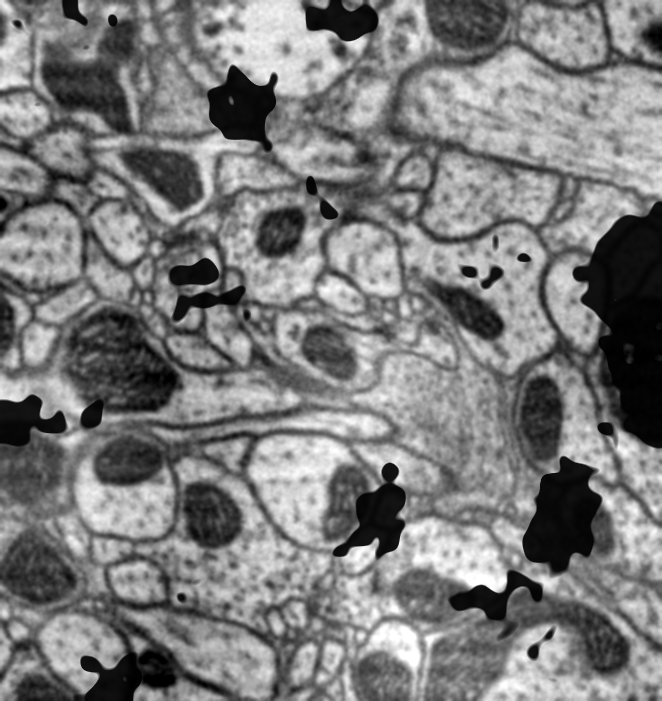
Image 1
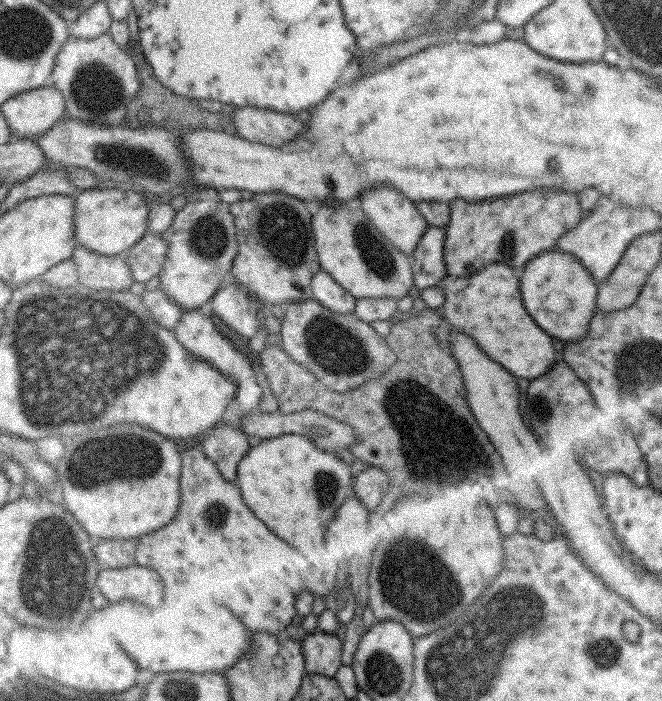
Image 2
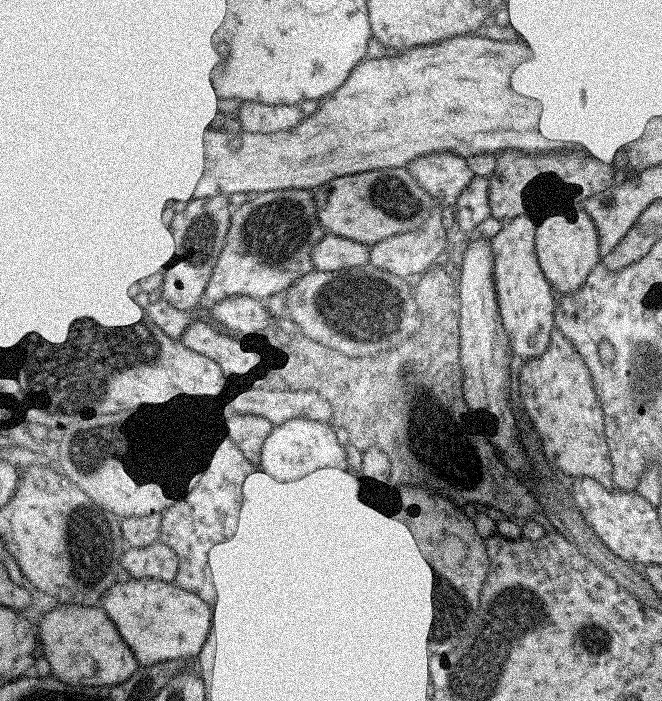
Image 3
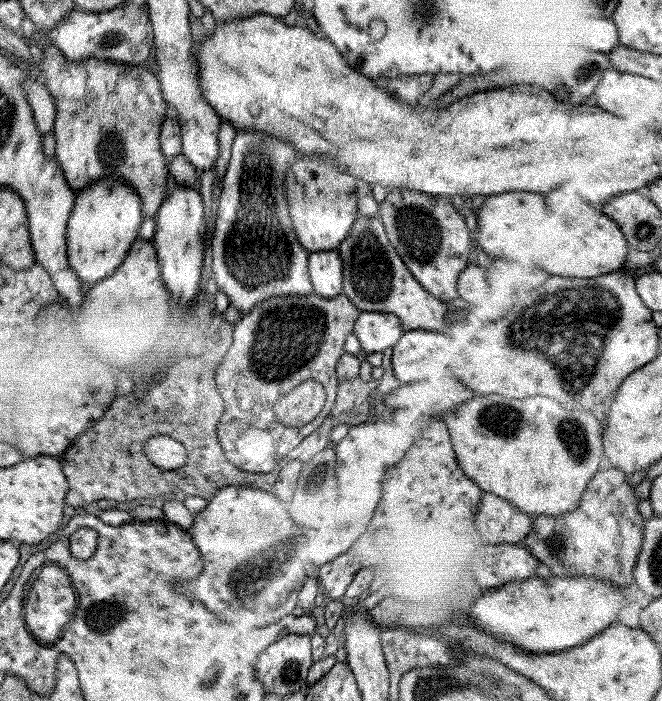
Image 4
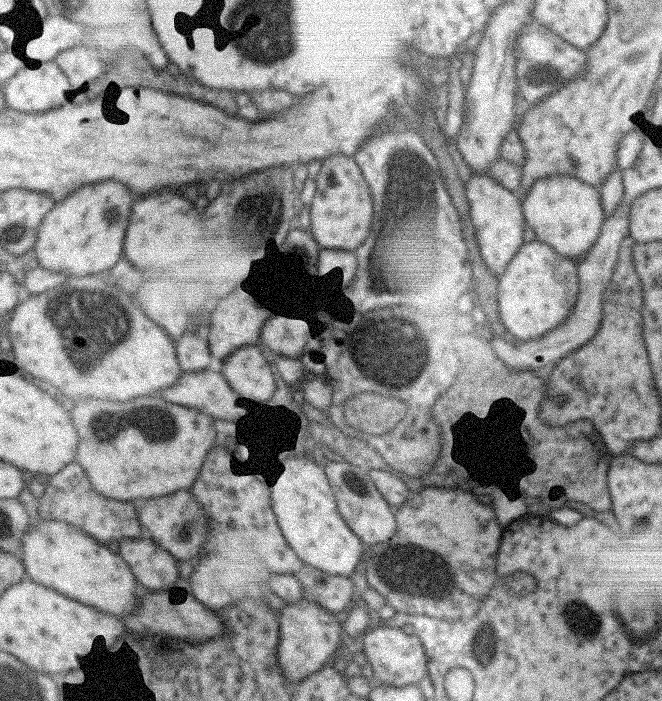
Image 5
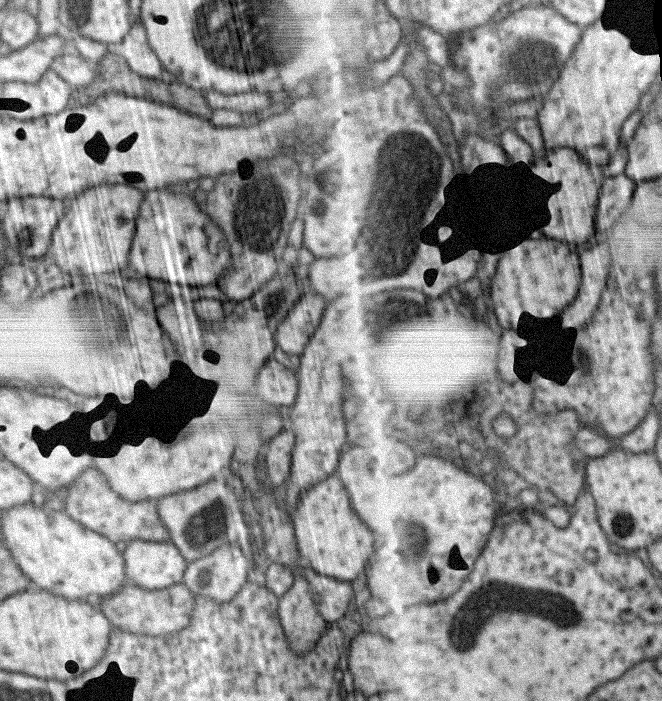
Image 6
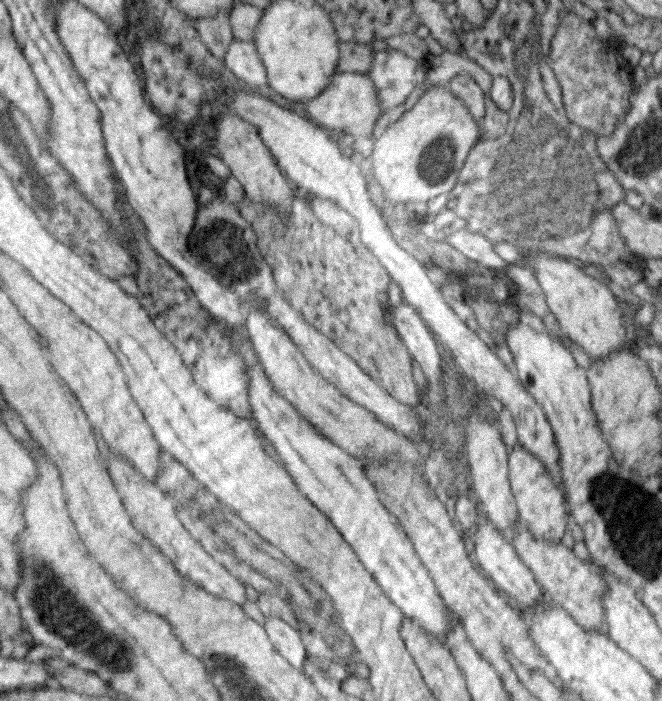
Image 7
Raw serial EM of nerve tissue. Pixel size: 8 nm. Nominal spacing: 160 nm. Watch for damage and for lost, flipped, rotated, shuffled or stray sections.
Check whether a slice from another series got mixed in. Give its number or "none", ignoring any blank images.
7

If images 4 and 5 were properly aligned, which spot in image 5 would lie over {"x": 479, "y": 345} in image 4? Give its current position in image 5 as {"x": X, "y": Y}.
{"x": 167, "y": 343}

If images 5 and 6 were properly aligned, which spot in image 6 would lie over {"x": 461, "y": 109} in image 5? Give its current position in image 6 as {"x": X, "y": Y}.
{"x": 469, "y": 97}

